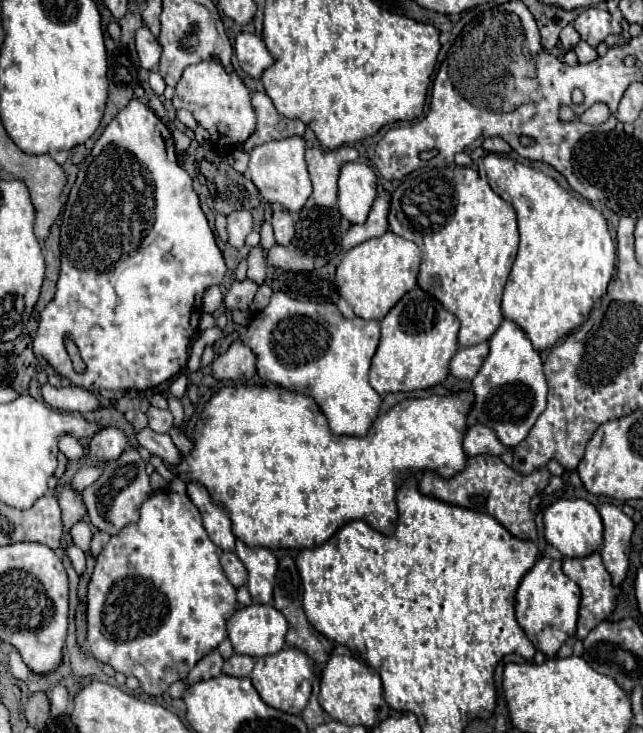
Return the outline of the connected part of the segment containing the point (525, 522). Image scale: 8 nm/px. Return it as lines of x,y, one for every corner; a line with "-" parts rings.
477,455
477,457
467,457
467,465
463,471
459,471
451,479
443,479
435,471
427,469
423,471
423,477
419,481
419,489
425,495
431,495
439,501
467,507
479,513
489,513
493,515
507,531
511,531
515,537
523,537
527,541
537,541
537,529
535,529
535,519
529,509
529,501
533,495
541,493
549,485
551,473
547,469
537,469
531,475
519,475
511,467
507,467
499,457
495,455

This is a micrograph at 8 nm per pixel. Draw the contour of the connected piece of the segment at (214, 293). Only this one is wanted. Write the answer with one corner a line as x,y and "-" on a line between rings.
211,287
205,291
203,295
203,311
205,313
215,313
223,303
223,295
219,291
219,287

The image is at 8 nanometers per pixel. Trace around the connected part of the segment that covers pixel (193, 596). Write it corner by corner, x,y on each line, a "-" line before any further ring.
157,491
153,493
143,505
141,505
141,519
137,523
127,525
119,535
111,537
109,543
105,545
105,549
101,551
101,555
97,557
95,563
95,571
93,571
93,579
89,583
89,597
87,597
87,643
89,643
89,651
101,661
111,665
115,671
123,673
123,675
133,675
137,677
137,681
141,683
141,691
153,697
163,695
173,683
183,681
189,671
195,667
195,663
207,655
211,649
215,649
225,637
227,637
227,629
225,623
227,619
235,613
237,609
237,599
235,599
235,587
227,581
221,565
219,565
219,555
221,551
217,551
217,545
209,539
203,521
201,521
201,513
199,509
191,503
191,499
187,495
179,495
173,491

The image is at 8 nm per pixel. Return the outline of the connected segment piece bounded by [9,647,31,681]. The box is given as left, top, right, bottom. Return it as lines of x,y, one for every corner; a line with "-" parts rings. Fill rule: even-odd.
13,647
11,649
11,653
9,653
9,665
11,665
11,673
15,675
15,679
19,679
19,681
25,681
27,677
29,677
29,667
23,663
23,659
21,659
21,655
19,655
19,651

